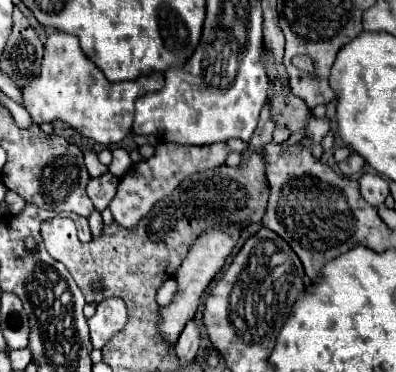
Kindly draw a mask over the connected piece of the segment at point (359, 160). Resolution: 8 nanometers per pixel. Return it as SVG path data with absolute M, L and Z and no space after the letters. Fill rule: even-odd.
M352 153L346 161L340 161L340 171L348 177L356 177L360 175L362 165L364 165L364 157L360 157L358 153Z

